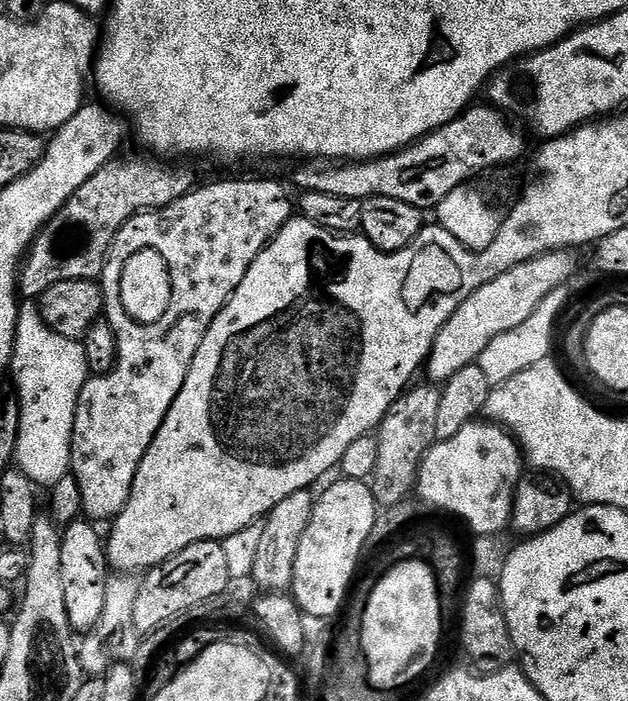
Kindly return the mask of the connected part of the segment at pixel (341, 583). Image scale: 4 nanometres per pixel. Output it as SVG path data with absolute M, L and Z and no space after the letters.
M343 478L337 479L337 484L332 484L325 490L321 496L318 496L316 505L314 506L314 514L310 518L310 526L306 526L306 534L302 534L302 542L298 542L298 558L294 558L294 578L290 589L290 596L296 599L295 607L306 615L313 615L317 618L328 620L333 618L340 612L340 607L344 604L344 599L348 596L348 587L352 584L352 579L356 576L356 567L360 564L360 551L365 551L368 548L368 539L370 538L370 530L374 530L374 522L378 515L378 505L371 487L362 480L346 480Z

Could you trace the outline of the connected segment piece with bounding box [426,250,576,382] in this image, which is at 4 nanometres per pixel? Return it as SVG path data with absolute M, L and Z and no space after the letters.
M571 251L545 252L543 256L535 256L532 260L522 262L506 274L494 278L494 282L486 282L442 326L438 338L434 338L432 352L426 361L427 379L432 382L443 382L454 378L462 366L470 366L479 361L482 350L498 338L498 334L506 334L506 330L514 330L514 326L522 326L534 310L556 288L565 287L568 279L576 272L576 260Z

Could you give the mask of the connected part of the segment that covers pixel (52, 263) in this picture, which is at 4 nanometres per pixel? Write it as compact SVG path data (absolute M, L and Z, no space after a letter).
M155 154L144 155L148 156L117 159L102 166L98 174L86 178L86 182L74 190L62 210L44 223L20 269L18 292L21 297L39 298L50 286L58 286L58 282L99 281L114 238L127 220L140 212L170 206L170 202L178 202L178 198L197 187L196 172L184 165L187 163L169 162Z

